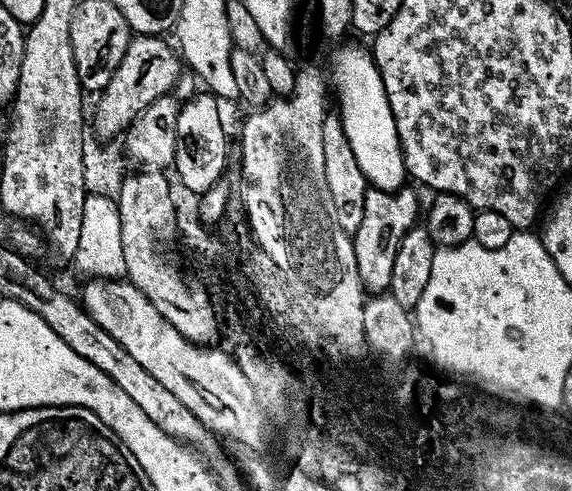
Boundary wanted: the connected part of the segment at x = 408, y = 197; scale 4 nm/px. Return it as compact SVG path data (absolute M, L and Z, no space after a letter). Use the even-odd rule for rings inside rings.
M405 186L394 192L384 192L381 188L369 187L362 222L358 230L351 233L354 258L358 262L358 274L365 289L372 294L384 294L390 286L390 274L394 271L394 258L398 258L398 246L402 238L417 223L416 196Z

